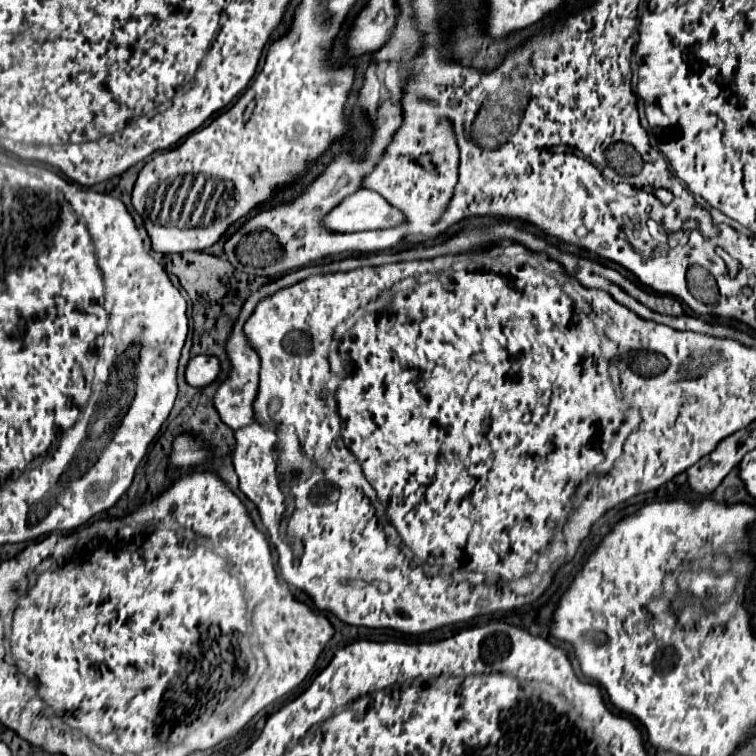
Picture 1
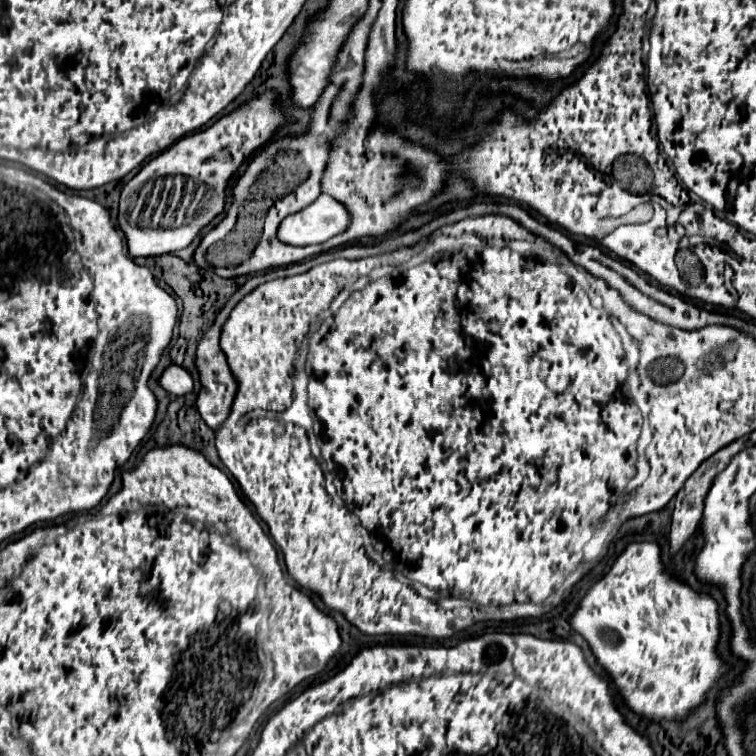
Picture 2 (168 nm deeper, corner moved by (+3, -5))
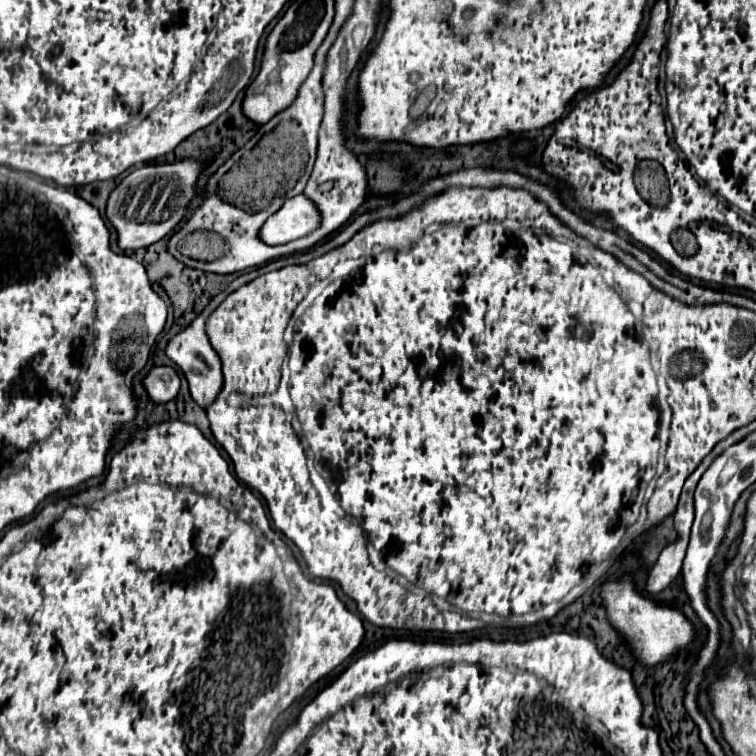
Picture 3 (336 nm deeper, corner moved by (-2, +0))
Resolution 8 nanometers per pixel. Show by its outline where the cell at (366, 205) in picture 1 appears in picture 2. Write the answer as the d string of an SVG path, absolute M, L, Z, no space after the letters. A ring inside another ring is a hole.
M321 195L313 205L281 223L281 241L289 245L315 245L347 231L349 225L351 215L347 207L329 195Z

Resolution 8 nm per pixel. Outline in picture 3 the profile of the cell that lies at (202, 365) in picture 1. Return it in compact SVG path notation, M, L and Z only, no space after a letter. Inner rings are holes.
M162 366L162 368L152 368L144 380L144 390L148 394L148 398L156 404L164 404L164 402L170 402L178 390L180 390L180 378L178 374L174 372L174 368L170 366ZM162 376L168 376L168 380L162 380Z

